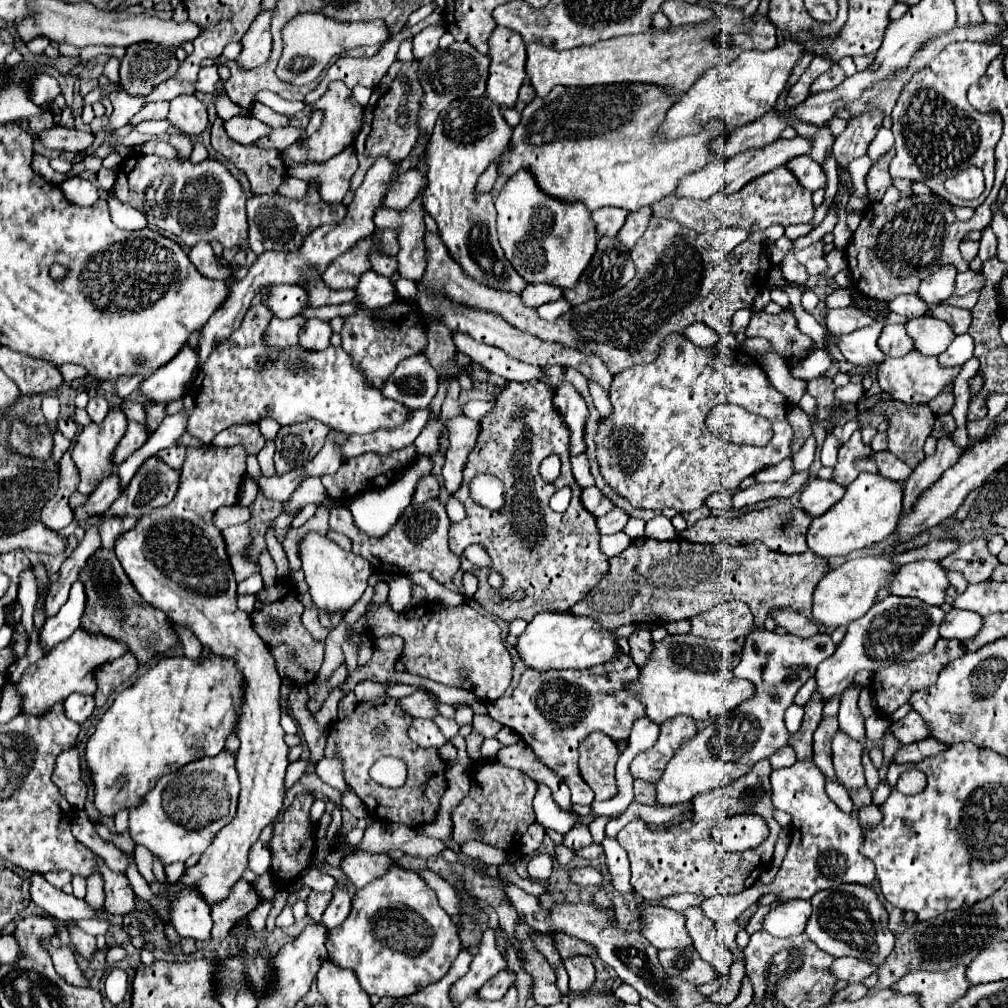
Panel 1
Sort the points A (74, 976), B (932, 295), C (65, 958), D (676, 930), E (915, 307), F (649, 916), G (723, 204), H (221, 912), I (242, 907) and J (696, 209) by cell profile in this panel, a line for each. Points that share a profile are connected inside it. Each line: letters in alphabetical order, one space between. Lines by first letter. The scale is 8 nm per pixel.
A C
B
D F
E
G J
H I

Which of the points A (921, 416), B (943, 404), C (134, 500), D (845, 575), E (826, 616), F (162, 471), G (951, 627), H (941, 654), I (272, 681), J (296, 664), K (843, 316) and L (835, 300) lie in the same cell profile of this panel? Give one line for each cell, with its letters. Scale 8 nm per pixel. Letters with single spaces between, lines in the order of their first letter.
A
B
C F
D E
G
H
I
J
K
L

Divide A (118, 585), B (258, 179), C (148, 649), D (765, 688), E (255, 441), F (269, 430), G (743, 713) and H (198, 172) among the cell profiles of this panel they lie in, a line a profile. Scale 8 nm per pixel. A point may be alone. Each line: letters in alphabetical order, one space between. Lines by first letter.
A C
B
D G
E
F
H

